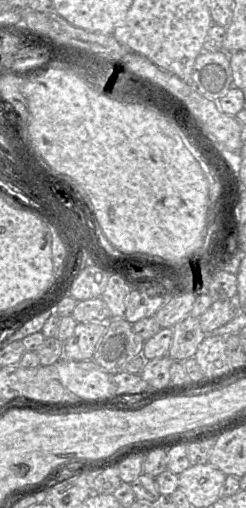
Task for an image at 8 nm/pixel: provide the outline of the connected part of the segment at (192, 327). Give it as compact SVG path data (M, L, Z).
M186 316L173 326L173 340L168 356L174 361L185 361L194 357L205 336L200 327L199 318Z

